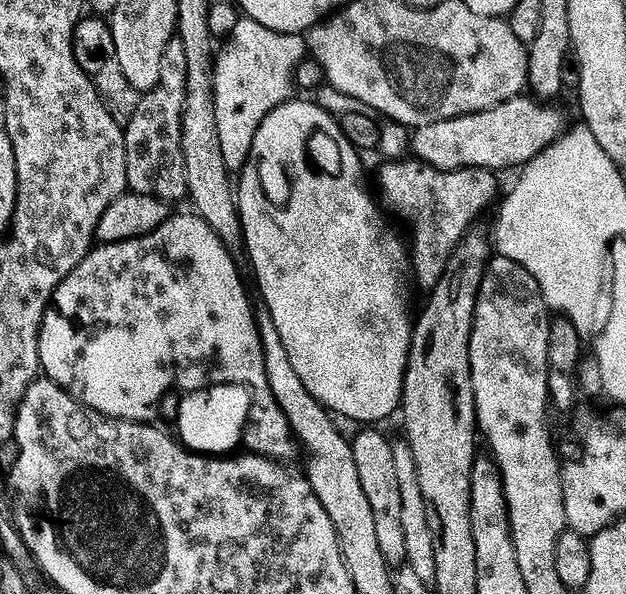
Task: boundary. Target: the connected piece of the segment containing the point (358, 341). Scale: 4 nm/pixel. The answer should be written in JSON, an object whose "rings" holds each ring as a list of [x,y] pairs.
{"rings":[[[289,98],[283,104],[279,104],[274,110],[270,110],[270,114],[266,114],[266,118],[262,118],[262,126],[258,126],[257,132],[254,134],[254,142],[250,142],[250,154],[246,158],[244,167],[238,173],[240,185],[238,183],[234,188],[235,204],[239,209],[241,230],[243,232],[243,247],[247,250],[248,260],[252,263],[252,272],[256,275],[256,284],[260,287],[259,299],[270,310],[270,318],[274,318],[274,326],[278,329],[278,338],[282,338],[282,346],[286,348],[286,354],[290,360],[290,366],[294,368],[294,374],[298,374],[298,378],[302,380],[302,386],[322,405],[327,408],[329,413],[335,414],[337,417],[345,416],[348,420],[361,420],[359,423],[364,426],[372,426],[376,420],[384,420],[391,412],[395,413],[400,407],[400,395],[402,394],[402,386],[404,385],[404,367],[408,361],[408,347],[410,346],[410,338],[412,337],[412,326],[414,323],[413,317],[408,317],[408,296],[404,293],[404,280],[400,275],[407,273],[410,268],[410,254],[406,249],[406,244],[400,240],[391,240],[388,237],[388,232],[384,229],[384,216],[381,205],[377,203],[368,193],[368,188],[364,185],[364,172],[360,169],[361,153],[354,147],[353,144],[342,134],[340,123],[335,115],[331,116],[324,108],[319,108],[316,104],[311,104],[308,100],[296,100],[297,98]]]}

